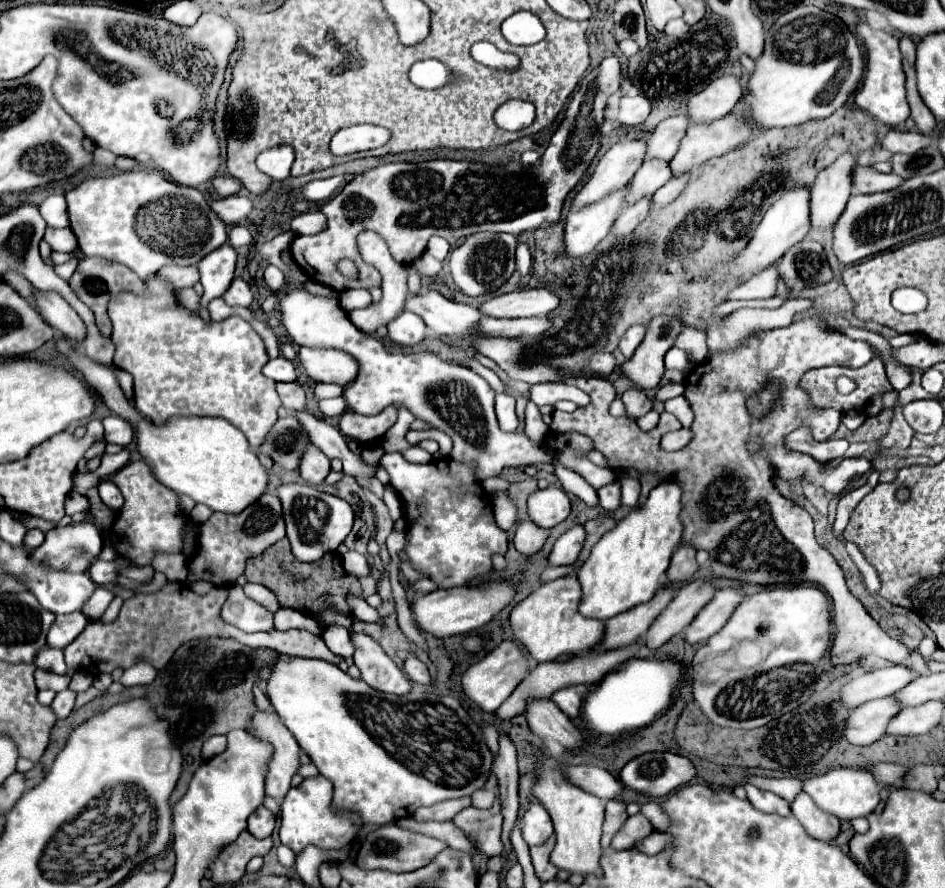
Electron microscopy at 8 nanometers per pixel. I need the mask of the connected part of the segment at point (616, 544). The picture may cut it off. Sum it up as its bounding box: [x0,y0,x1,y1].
[542,480,682,620]

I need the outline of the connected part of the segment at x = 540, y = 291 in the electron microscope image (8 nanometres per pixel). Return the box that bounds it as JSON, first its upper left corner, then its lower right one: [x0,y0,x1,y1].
[480,288,560,318]

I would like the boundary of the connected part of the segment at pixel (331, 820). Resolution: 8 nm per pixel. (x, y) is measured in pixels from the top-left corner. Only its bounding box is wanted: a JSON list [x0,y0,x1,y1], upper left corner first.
[280,776,360,854]

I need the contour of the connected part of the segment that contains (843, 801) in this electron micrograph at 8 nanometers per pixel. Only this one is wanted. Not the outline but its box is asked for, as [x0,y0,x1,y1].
[802,768,880,820]

